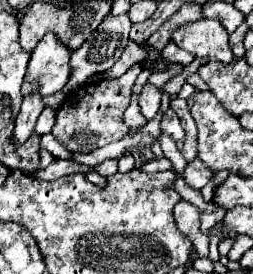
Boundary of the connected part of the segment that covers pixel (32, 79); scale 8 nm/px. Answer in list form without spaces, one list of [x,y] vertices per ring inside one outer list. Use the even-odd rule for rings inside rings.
[[[47,33],[31,53],[21,95],[37,91],[47,97],[61,91],[69,79],[69,55],[71,51],[57,37]]]

